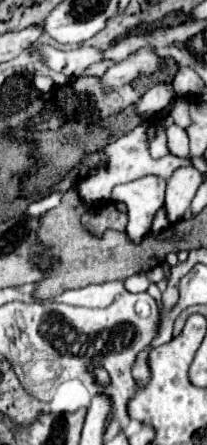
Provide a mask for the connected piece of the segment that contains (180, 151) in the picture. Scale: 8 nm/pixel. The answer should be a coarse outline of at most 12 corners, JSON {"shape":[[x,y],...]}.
{"shape":[[168,127],[168,149],[176,157],[191,157],[188,135]]}

